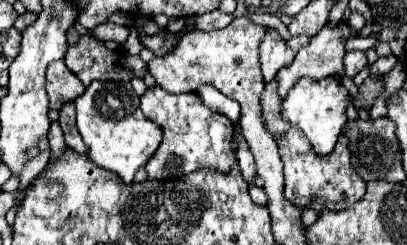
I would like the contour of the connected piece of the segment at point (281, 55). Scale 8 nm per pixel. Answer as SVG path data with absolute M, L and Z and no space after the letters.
M269 28L259 46L259 58L261 58L263 78L265 82L271 82L283 66L291 64L291 60L295 58L295 50L287 46L287 40L275 28Z

